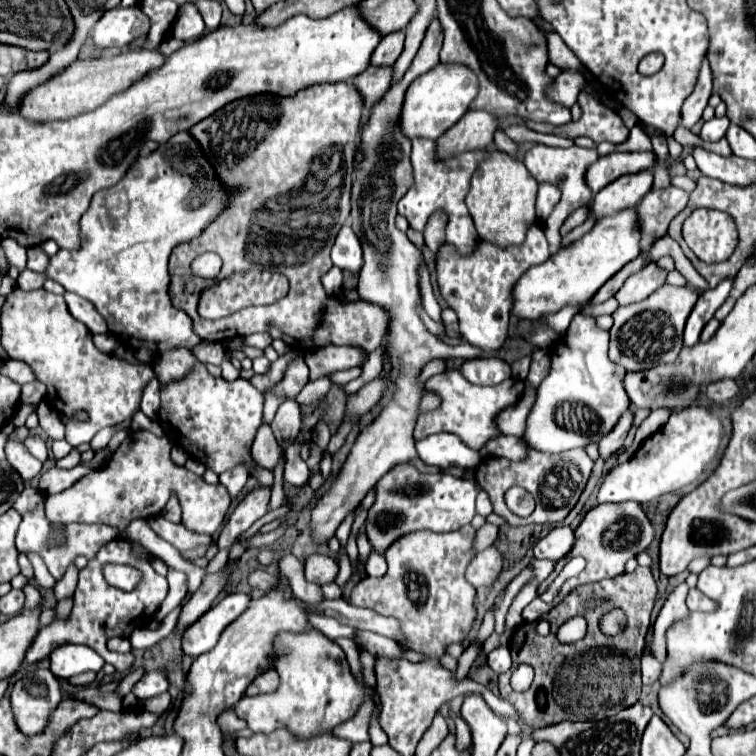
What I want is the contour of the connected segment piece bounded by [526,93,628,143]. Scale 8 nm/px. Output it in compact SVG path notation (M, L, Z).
M580 93L578 103L582 107L582 119L580 121L572 121L572 123L560 125L560 127L546 125L546 123L534 123L534 121L526 121L526 125L534 131L556 133L556 135L564 135L568 139L586 135L594 143L602 143L602 141L622 143L622 141L626 141L628 127L624 127L622 119L610 107L598 103L588 93Z

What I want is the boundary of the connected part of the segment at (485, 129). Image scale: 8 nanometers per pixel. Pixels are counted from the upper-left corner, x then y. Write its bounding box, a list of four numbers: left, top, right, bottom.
[438,109,498,159]

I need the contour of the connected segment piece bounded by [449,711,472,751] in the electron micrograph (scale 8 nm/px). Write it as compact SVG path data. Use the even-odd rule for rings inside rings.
M449 711L450 717L454 720L456 725L456 747L462 751L466 747L470 747L470 741L472 741L472 735L470 735L470 729L468 729L468 723L457 716L452 711Z

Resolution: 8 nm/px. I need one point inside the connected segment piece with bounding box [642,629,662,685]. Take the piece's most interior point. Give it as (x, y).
(651, 668)

